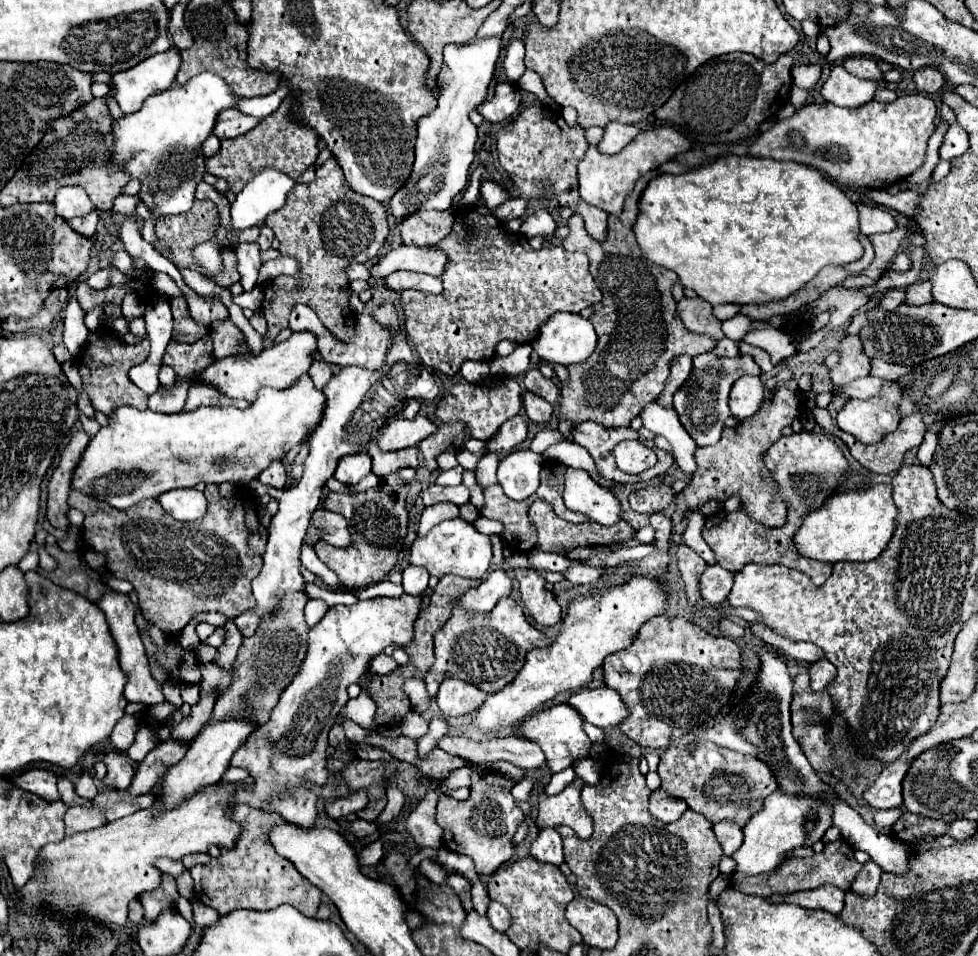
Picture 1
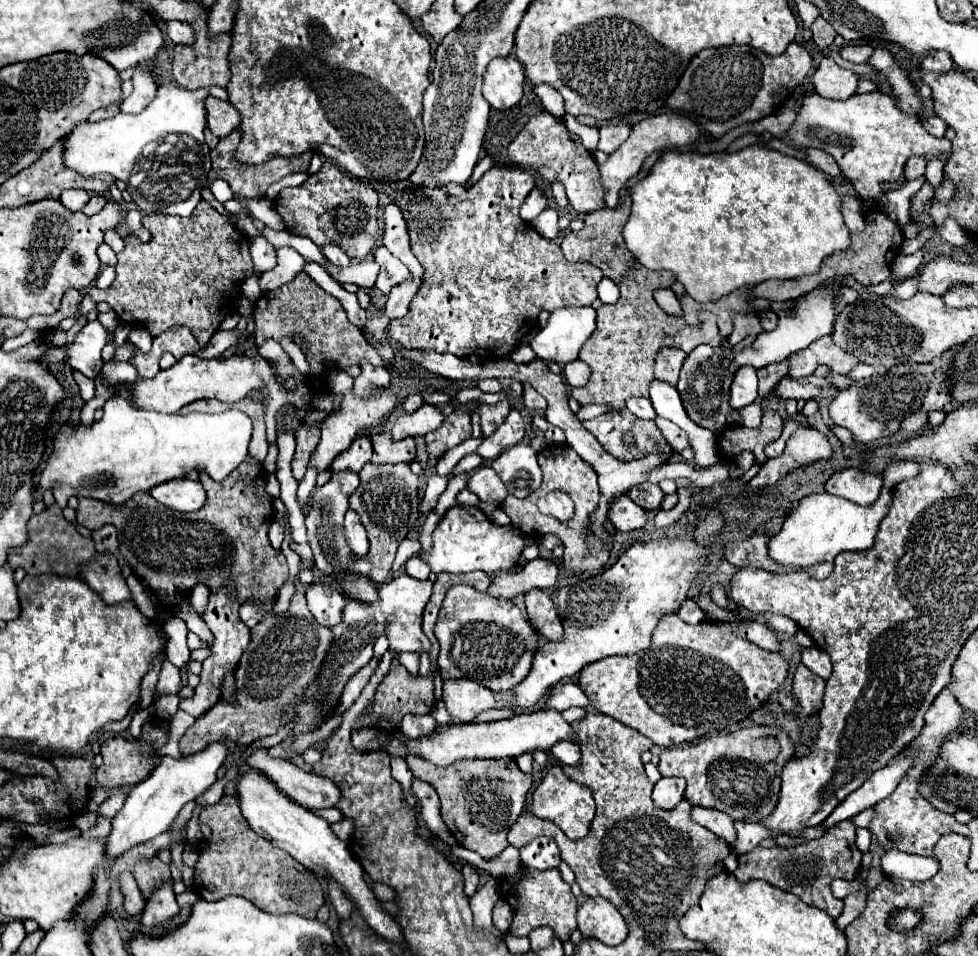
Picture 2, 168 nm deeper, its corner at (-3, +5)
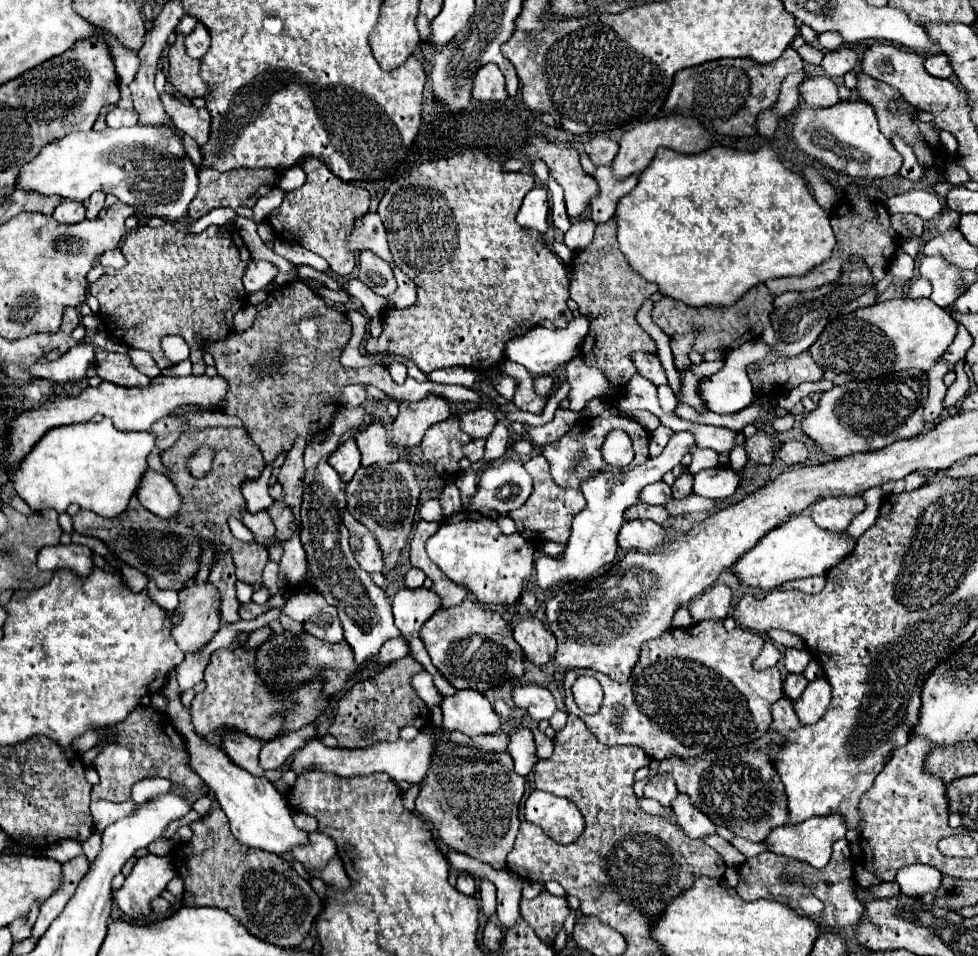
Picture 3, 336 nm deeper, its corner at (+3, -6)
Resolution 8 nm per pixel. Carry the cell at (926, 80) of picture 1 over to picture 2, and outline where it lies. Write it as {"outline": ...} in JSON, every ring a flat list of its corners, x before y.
{"outline":[[931,51,923,61,921,61,921,67,925,71,933,71,933,73,945,73,949,69,953,69,953,59,949,57,949,53,945,51]]}

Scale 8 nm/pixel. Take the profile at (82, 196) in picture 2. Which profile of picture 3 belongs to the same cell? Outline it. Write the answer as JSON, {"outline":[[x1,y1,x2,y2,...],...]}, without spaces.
{"outline":[[63,200,55,212,53,212,53,218,57,222,65,222,65,224,75,224,75,222,81,222,85,220,85,206,81,202,75,202,75,200]]}

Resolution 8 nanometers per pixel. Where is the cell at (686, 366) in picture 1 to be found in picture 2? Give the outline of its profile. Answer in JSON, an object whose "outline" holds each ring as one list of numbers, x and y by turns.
{"outline":[[663,347,659,349,657,357,655,357,655,377,659,381,667,381,671,385,677,385,677,377,679,377,679,369,685,361,685,353,677,347]]}

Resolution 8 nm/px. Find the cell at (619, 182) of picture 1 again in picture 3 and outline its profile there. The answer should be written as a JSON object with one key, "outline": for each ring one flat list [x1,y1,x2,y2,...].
{"outline":[[673,114,673,116,667,116,667,118,659,118,659,120,649,120,647,122,641,122,639,126,627,130,623,136,621,136,621,142,619,142,619,152,611,164,613,168,613,176,617,180,623,180,631,174,641,174,649,162,653,160,655,156,655,150,657,148,671,148,679,154,697,154,697,152,703,152,707,146,709,146,709,134,707,130,693,118,689,116,683,116,683,114]]}

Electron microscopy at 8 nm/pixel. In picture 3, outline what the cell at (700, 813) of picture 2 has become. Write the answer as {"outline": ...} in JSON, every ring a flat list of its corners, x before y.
{"outline":[[679,794,677,800,673,800,673,812,689,838,705,838,715,834,715,824,689,802,687,794]]}

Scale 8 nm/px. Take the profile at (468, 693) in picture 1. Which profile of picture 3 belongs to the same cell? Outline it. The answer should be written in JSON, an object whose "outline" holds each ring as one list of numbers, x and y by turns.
{"outline":[[457,690,453,696,443,698,443,728,459,730,469,736,499,732,499,716,489,700,473,690]]}

